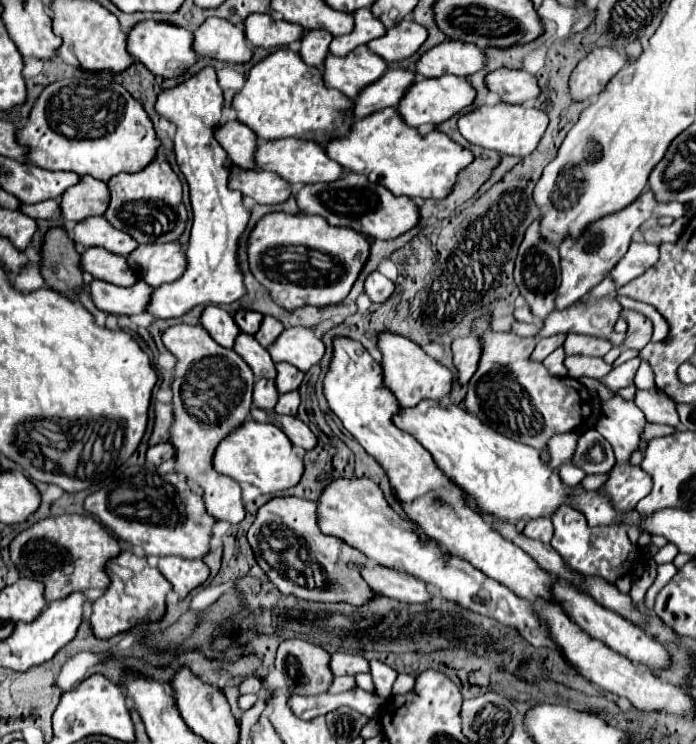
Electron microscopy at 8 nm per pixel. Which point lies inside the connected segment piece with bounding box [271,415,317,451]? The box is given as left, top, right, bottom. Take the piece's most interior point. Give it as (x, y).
(299, 433)

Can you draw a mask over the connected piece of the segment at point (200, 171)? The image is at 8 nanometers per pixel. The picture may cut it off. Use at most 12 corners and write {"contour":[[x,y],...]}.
{"contour":[[213,67],[163,91],[193,205],[187,271],[147,311],[181,317],[245,297],[251,211],[229,189]]}

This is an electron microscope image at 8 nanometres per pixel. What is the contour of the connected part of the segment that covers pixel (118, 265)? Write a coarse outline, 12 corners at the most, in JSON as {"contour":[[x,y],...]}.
{"contour":[[87,249],[81,265],[101,281],[131,287],[139,275],[125,257]]}

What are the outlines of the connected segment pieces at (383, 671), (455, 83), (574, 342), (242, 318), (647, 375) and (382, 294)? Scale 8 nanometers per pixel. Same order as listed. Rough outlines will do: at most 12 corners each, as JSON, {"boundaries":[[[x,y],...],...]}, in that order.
{"boundaries":[[[371,661],[371,677],[379,697],[391,697],[399,673],[381,661]],[[463,77],[417,79],[397,109],[411,127],[439,125],[475,101]],[[571,333],[567,355],[603,357],[613,345],[607,339]],[[239,311],[235,323],[247,335],[255,335],[263,315]],[[641,361],[635,387],[655,387],[653,371],[647,361]],[[379,271],[365,281],[371,303],[385,303],[395,285]]]}

